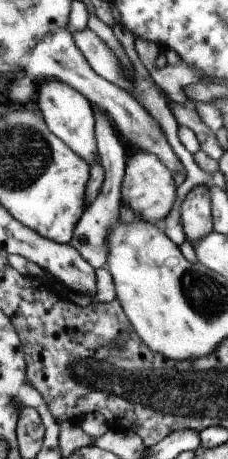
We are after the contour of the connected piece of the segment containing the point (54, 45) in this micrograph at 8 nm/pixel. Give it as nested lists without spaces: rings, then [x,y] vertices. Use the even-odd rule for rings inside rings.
[[[62,28],[58,32],[46,34],[44,40],[25,58],[22,68],[24,70],[21,75],[26,74],[37,81],[42,81],[45,78],[62,80],[81,91],[96,107],[102,108],[110,115],[112,122],[117,125],[117,129],[126,142],[134,143],[143,151],[158,155],[158,158],[161,158],[162,162],[165,162],[166,166],[173,170],[174,175],[180,173],[184,178],[188,178],[186,166],[174,152],[174,148],[158,120],[153,118],[128,90],[108,82],[90,66],[86,56],[78,48],[71,29]]]

